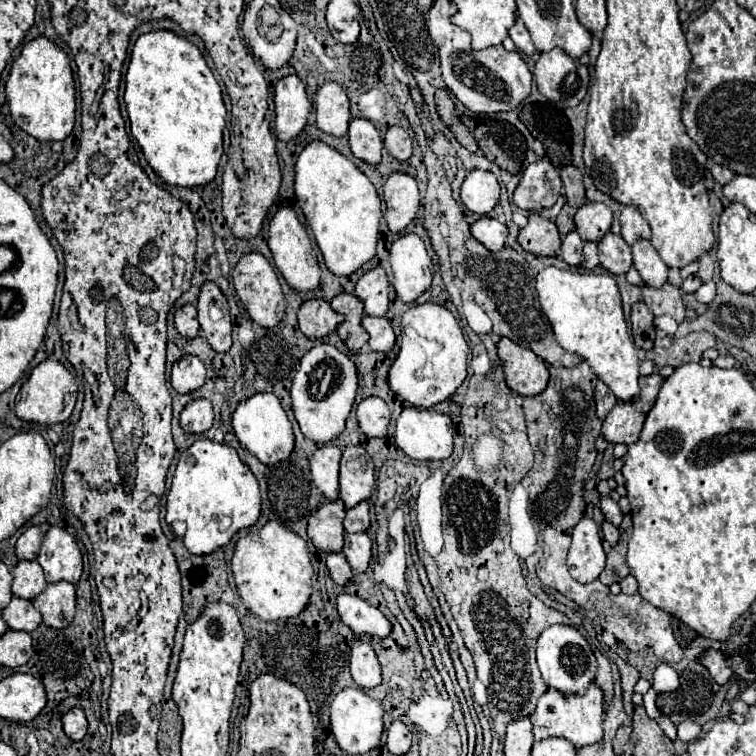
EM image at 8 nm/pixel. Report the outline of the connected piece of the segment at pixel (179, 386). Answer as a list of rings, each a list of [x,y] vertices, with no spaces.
[[[183,355],[173,363],[171,385],[177,393],[191,393],[205,381],[205,365],[195,355]]]

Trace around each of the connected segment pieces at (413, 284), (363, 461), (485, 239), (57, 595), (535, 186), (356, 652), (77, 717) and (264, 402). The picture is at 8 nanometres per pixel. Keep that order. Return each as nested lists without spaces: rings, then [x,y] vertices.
[[[401,235],[389,251],[393,269],[393,287],[401,301],[413,303],[433,281],[433,261],[429,265],[429,253],[419,235]]]
[[[345,447],[341,457],[341,501],[345,507],[369,499],[375,487],[375,469],[369,453],[363,447]]]
[[[481,217],[479,221],[475,221],[471,225],[471,233],[479,243],[483,243],[493,253],[501,251],[507,239],[507,227],[493,217]]]
[[[65,581],[51,583],[33,599],[33,605],[43,615],[43,623],[47,627],[63,629],[75,615],[75,587]]]
[[[539,159],[521,173],[521,181],[513,193],[513,203],[525,211],[541,211],[553,207],[561,195],[563,185],[559,173],[549,159]]]
[[[353,637],[351,643],[351,659],[349,659],[353,681],[363,687],[371,689],[381,683],[381,665],[371,647],[371,643],[363,637]]]
[[[73,707],[63,715],[63,729],[67,733],[67,737],[71,737],[73,741],[81,741],[87,733],[87,719],[83,709]]]
[[[255,393],[249,399],[241,401],[237,409],[233,411],[233,431],[241,443],[243,449],[247,449],[251,455],[255,455],[265,465],[275,465],[289,457],[293,451],[293,429],[291,421],[287,419],[279,399],[273,393]]]

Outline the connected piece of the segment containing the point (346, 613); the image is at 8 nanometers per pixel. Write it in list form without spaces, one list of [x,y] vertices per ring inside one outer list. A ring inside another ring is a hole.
[[[341,593],[337,597],[337,611],[341,621],[351,627],[355,635],[377,635],[385,639],[391,631],[391,623],[387,621],[387,617],[357,595]]]

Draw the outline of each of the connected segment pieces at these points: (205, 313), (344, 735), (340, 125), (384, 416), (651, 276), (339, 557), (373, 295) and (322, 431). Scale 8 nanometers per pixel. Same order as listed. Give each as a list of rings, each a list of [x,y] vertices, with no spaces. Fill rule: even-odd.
[[[213,281],[203,283],[197,301],[197,311],[199,325],[205,331],[209,345],[217,353],[227,353],[231,347],[231,317],[227,299]]]
[[[347,687],[339,691],[331,703],[331,731],[337,745],[347,751],[349,755],[361,755],[379,745],[381,731],[383,731],[383,707],[379,701],[371,699],[363,689]]]
[[[325,83],[315,95],[315,115],[317,127],[329,135],[343,137],[349,127],[349,99],[341,85]]]
[[[367,397],[357,407],[357,421],[367,437],[385,437],[389,431],[391,409],[379,397]]]
[[[639,239],[631,249],[633,249],[633,265],[639,271],[643,283],[649,287],[663,287],[663,283],[667,281],[669,267],[659,257],[651,241]]]
[[[329,553],[327,555],[327,569],[329,569],[333,581],[341,587],[353,581],[353,571],[351,571],[347,559],[343,557],[343,553]]]
[[[373,267],[367,273],[363,273],[355,285],[355,295],[363,301],[367,315],[383,317],[387,313],[387,293],[389,293],[389,281],[383,267]]]
[[[321,343],[303,355],[293,379],[291,399],[293,399],[293,415],[307,439],[325,443],[341,435],[355,401],[357,383],[359,375],[353,359],[341,353],[337,347]]]

